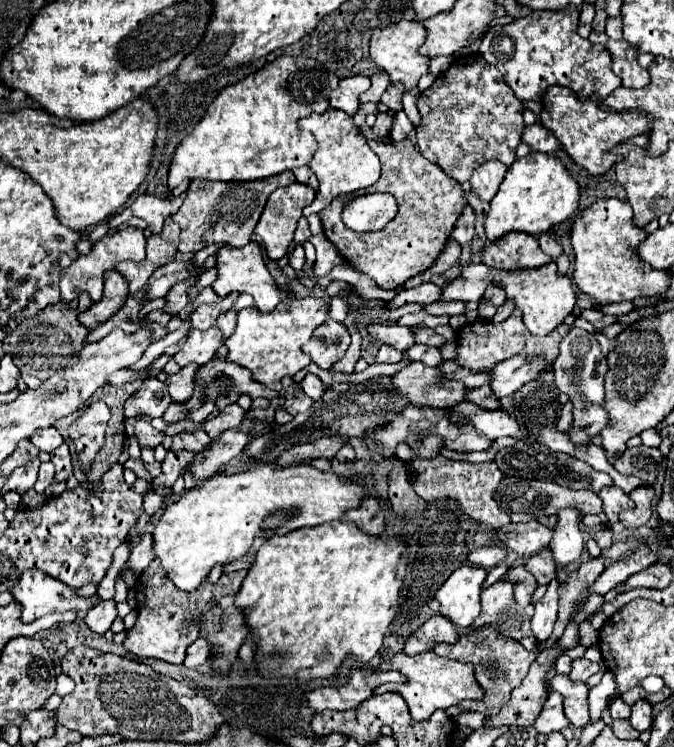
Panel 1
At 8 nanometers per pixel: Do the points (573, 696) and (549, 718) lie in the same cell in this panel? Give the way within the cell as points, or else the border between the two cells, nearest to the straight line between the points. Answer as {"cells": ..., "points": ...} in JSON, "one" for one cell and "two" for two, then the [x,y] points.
{"cells":"two","points":[[551,690],[561,693],[561,696],[563,697],[564,715],[568,718],[568,721],[570,721],[571,724]]}

